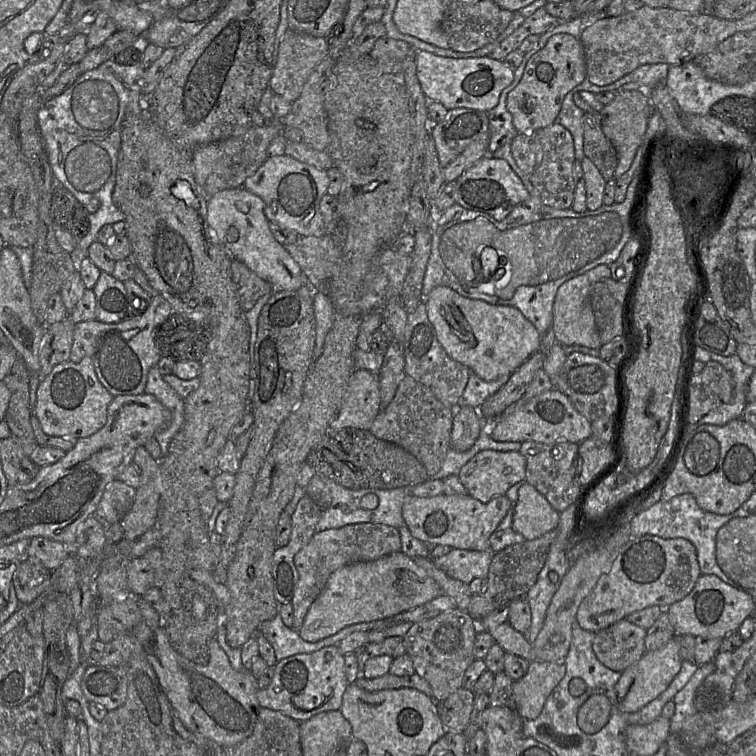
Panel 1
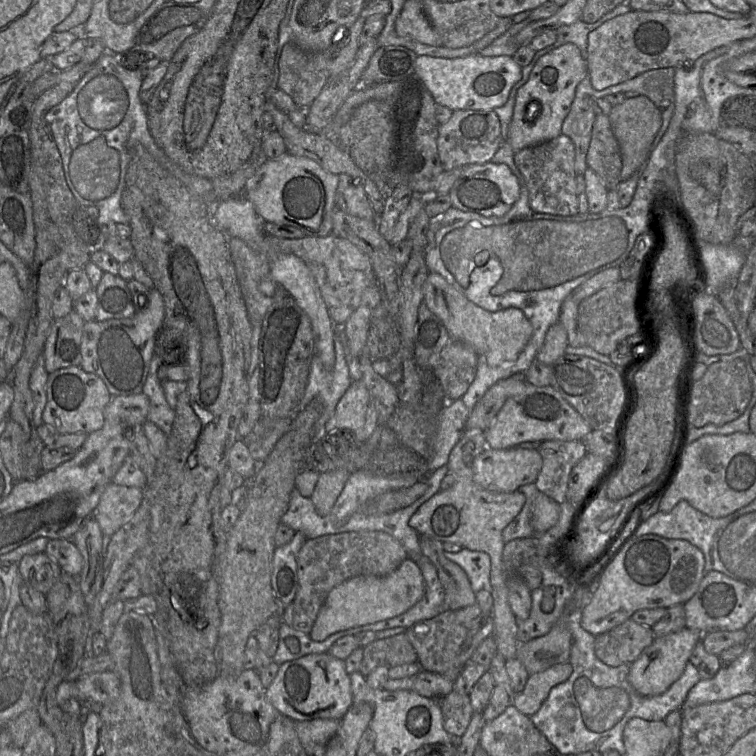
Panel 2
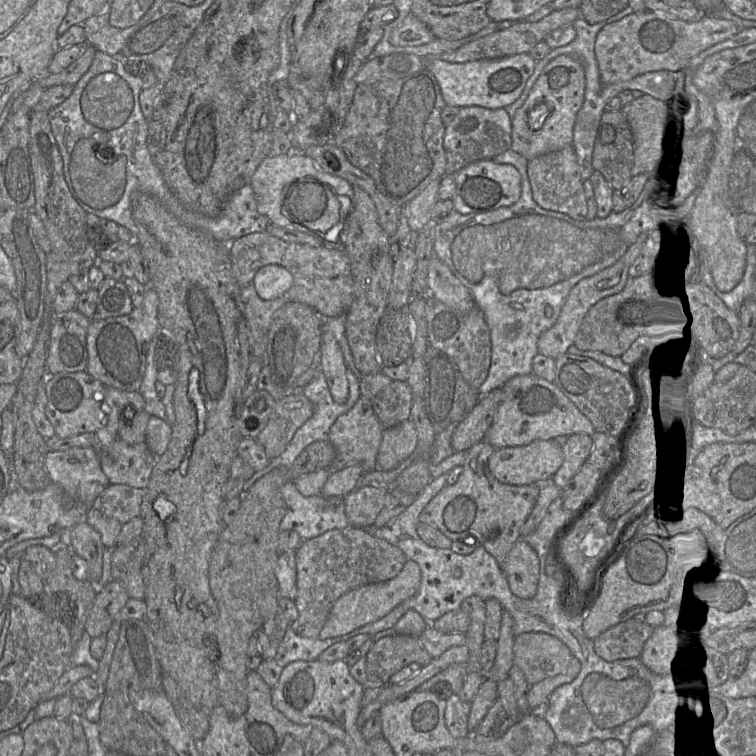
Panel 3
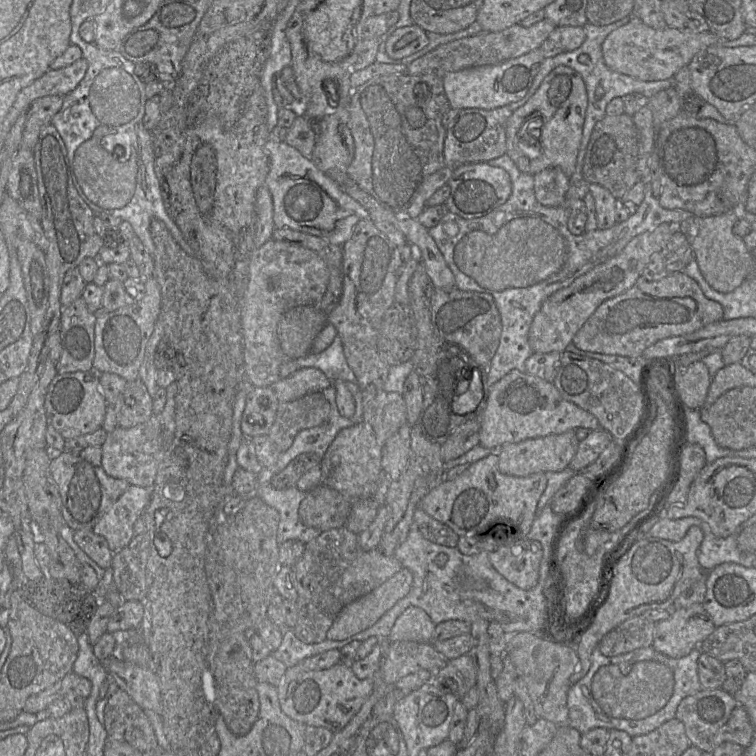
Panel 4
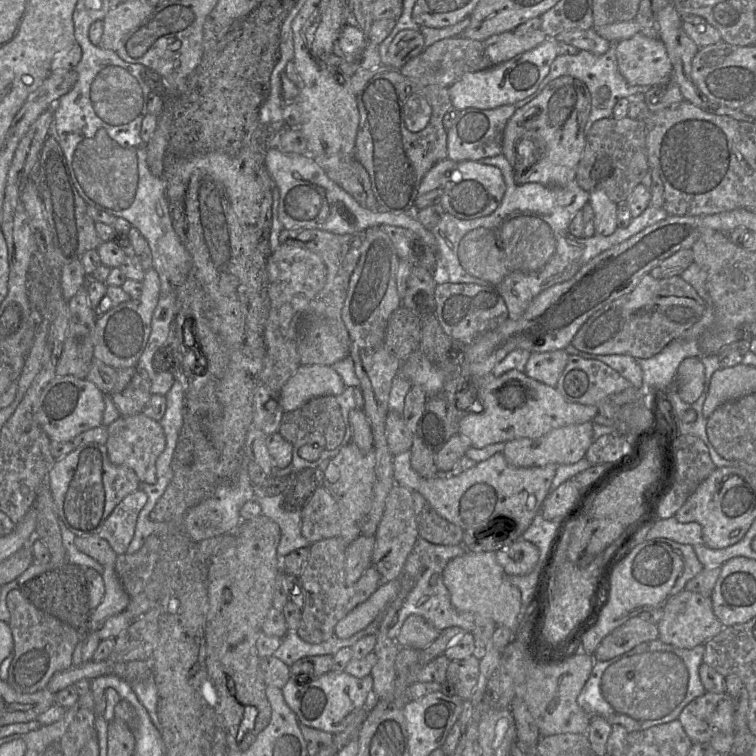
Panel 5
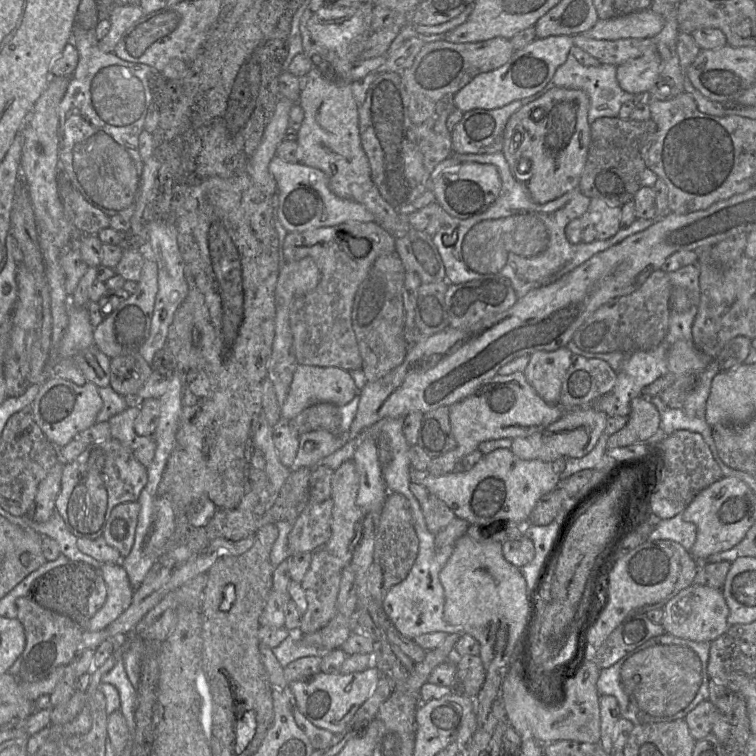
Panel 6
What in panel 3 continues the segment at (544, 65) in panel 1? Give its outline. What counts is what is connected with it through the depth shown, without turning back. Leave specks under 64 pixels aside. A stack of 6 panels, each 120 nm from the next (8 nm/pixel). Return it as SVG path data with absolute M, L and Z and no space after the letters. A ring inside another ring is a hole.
M562 54L551 60L535 82L526 101L512 116L511 150L529 161L572 145L573 129L577 113L584 102L585 86L585 69L578 58ZM540 104L545 104L547 111L537 124L533 124L536 128L531 128L528 113Z

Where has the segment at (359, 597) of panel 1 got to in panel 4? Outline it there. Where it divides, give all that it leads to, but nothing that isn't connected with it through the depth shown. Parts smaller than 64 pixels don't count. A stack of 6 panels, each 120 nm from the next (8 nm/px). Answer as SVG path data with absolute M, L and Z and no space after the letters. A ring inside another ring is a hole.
M402 568L368 594L346 605L327 632L327 639L341 641L371 627L409 593L412 584L411 571Z

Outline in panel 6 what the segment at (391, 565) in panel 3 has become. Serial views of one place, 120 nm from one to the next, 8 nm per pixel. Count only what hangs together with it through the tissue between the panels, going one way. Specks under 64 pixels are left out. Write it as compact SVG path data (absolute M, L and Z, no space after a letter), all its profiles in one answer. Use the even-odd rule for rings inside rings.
M325 547L313 553L310 568L301 582L308 602L308 609L301 619L301 634L315 633L335 617L345 566Z

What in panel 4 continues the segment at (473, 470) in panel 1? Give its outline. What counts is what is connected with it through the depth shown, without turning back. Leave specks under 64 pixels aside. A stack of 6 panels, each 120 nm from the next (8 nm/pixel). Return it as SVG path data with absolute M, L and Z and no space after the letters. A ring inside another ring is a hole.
M572 430L559 435L548 435L515 444L506 444L499 449L498 469L502 474L514 477L528 477L536 473L563 471L569 467L574 458L579 442L575 431Z

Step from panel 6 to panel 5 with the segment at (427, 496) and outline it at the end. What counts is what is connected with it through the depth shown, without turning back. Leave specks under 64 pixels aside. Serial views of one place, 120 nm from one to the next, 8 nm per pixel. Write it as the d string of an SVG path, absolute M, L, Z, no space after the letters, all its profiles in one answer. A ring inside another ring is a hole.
M412 491L417 529L420 537L436 545L460 545L463 529L441 517L417 491Z

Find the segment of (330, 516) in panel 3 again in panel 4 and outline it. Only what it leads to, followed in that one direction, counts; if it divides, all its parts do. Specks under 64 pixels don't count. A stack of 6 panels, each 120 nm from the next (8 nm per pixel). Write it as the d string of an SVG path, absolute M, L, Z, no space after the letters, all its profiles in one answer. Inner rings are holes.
M270 484L258 485L255 494L279 512L280 521L277 532L279 545L288 540L300 540L306 544L322 533L322 531L307 527L301 522L299 507L306 492L296 486L279 490Z

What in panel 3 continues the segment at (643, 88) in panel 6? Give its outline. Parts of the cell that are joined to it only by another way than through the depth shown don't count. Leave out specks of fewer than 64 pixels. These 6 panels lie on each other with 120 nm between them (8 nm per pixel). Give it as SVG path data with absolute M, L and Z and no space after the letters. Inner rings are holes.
M634 12L605 25L596 36L594 50L601 82L604 85L624 82L660 70L684 71L700 53L740 30L734 22L712 14L705 14L696 22L686 22L664 12Z

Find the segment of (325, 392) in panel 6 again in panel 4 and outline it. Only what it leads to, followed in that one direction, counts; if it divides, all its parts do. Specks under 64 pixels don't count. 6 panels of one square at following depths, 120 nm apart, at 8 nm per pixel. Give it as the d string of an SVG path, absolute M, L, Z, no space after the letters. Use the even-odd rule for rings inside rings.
M302 368L293 374L280 378L272 385L279 402L290 402L302 396L322 392L331 386L332 381L317 368Z

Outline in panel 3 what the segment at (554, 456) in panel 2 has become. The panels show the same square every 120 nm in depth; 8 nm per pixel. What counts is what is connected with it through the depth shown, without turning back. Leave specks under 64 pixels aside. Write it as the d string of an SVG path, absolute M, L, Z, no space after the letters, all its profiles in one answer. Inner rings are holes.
M573 434L562 444L564 460L552 479L561 489L565 489L581 466L588 460L593 449L592 436Z

